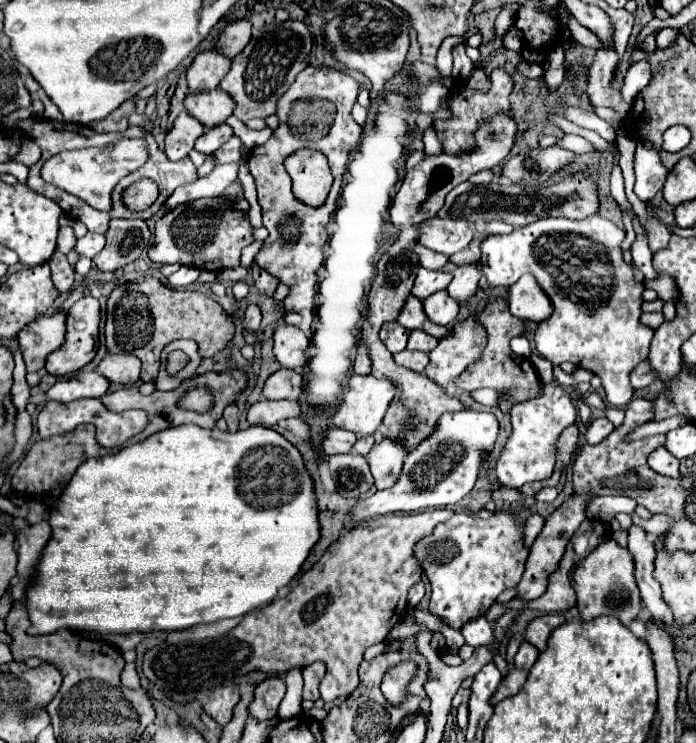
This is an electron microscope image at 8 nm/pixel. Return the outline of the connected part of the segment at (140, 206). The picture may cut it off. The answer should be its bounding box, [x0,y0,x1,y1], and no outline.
[122,179,159,212]

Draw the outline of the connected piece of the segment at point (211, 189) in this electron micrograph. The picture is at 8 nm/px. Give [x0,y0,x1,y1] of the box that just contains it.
[166,164,238,210]

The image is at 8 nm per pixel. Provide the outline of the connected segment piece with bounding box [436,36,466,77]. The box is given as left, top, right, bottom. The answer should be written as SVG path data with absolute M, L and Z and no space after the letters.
M450 36L441 44L436 57L436 68L443 77L451 76L453 47L460 43L465 43L465 41L466 38L464 36Z

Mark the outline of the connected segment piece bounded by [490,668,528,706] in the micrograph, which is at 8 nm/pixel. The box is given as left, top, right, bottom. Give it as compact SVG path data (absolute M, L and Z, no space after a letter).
M516 668L510 670L510 674L500 682L500 686L498 686L498 690L496 690L496 696L490 698L490 700L492 700L490 704L494 706L494 704L498 704L498 702L504 700L506 696L514 696L516 692L522 688L526 676L528 676L528 672L518 672Z

